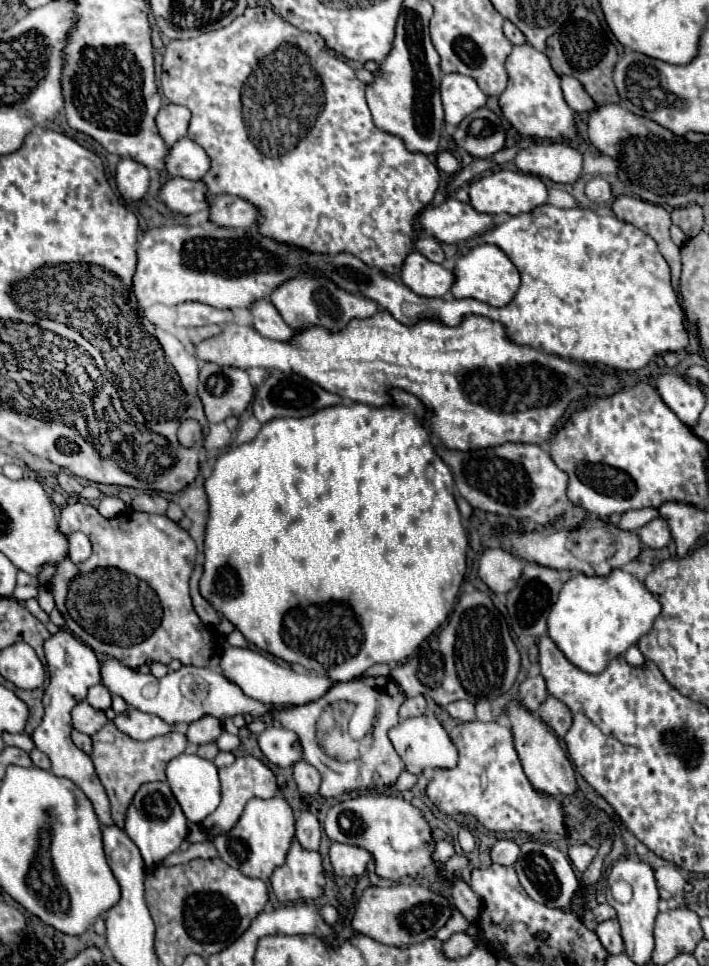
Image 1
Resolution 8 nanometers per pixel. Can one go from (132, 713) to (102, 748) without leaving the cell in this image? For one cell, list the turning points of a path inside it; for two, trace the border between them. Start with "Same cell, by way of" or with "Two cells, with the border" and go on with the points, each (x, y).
Two cells, with the border (113, 721), (121, 732), (128, 734), (132, 739), (140, 741), (164, 736), (174, 731), (176, 727)

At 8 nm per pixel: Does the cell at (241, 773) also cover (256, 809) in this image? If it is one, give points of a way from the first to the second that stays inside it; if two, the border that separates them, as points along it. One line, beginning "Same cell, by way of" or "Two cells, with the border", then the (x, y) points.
Two cells, with the border (211, 840), (215, 836), (228, 832), (233, 828), (249, 800), (253, 798), (269, 799), (281, 794)

